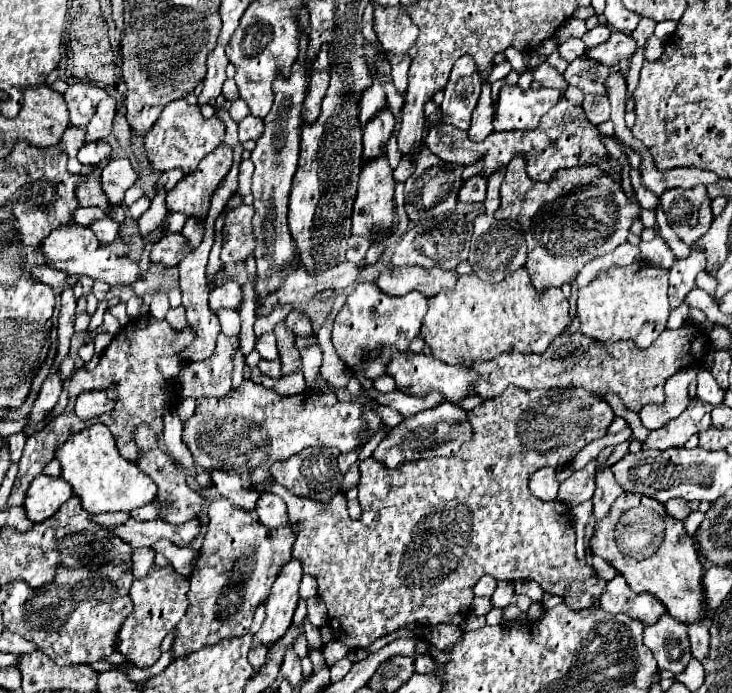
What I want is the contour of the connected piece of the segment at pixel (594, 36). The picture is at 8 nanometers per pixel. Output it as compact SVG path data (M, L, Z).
M597 25L597 27L593 27L591 31L587 31L587 33L583 35L583 43L585 43L587 47L597 47L597 45L601 45L605 39L609 39L609 35L611 35L611 29L609 29L609 27Z

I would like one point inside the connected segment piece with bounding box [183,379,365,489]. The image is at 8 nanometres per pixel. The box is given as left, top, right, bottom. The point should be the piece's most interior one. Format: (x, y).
(246, 431)

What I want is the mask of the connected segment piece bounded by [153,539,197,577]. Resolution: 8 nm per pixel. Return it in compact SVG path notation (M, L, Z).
M159 539L153 549L157 553L163 553L167 557L167 561L181 573L181 575L189 575L193 571L193 563L197 561L197 551L193 551L191 547L177 547L175 543L171 543L169 539Z

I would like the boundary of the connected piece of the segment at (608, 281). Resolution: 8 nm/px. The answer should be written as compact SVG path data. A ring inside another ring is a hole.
M635 261L627 267L609 267L579 291L577 315L581 333L593 341L613 345L617 341L633 341L639 349L649 347L665 329L669 319L669 271Z

